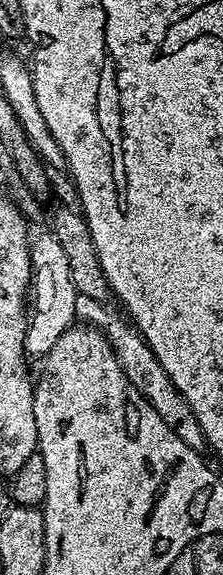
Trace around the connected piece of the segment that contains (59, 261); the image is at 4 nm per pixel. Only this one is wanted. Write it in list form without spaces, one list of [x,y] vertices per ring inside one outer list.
[[[47,234],[37,240],[34,238],[30,249],[31,293],[34,311],[27,326],[24,352],[28,356],[45,357],[64,332],[74,324],[77,317],[75,309],[79,294],[72,283],[72,275],[69,273],[68,257],[65,256],[65,251],[53,235]]]

